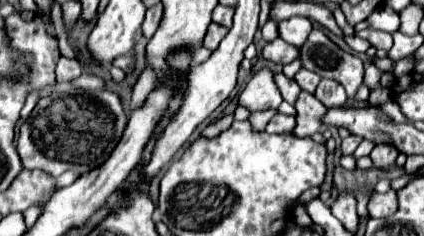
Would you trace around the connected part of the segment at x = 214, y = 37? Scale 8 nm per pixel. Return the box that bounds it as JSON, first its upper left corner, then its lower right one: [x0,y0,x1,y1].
[203,23,227,51]

